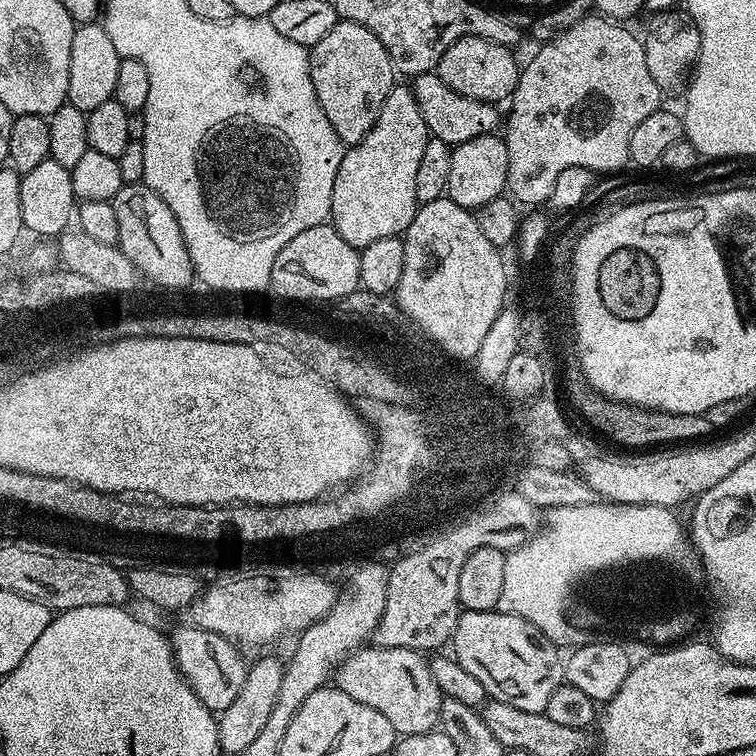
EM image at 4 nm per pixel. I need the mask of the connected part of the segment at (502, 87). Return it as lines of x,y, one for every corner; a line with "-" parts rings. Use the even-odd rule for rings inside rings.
464,36
456,40
446,54
442,54
438,65
438,74
450,90
458,90
458,94
466,94
466,98
481,100
483,104
496,104
500,100
507,101
520,77
521,65
516,64
516,56
511,47
499,44
486,38

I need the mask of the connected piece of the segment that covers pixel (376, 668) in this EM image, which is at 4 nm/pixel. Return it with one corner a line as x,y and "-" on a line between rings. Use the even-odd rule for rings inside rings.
375,646
357,648
336,669
334,684
346,694
350,694
354,702
362,702
362,706
370,706
370,710
378,710
378,714
382,714
382,718
386,718
386,722
390,722
390,726
394,726
394,730
400,736
431,732
440,723
442,699
440,687
434,680
431,663
413,648
377,648

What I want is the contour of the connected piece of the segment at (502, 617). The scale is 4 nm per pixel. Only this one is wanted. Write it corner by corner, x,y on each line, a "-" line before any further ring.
499,610
461,611
450,648
462,670
474,674
491,699
518,706
518,710
543,712
546,702
550,702
550,694
565,683
565,657
561,649
551,644
533,624
526,622
526,618
514,614

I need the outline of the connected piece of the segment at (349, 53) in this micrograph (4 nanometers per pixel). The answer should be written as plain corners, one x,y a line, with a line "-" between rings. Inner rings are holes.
337,19
334,30
311,48
308,61
314,94
326,118
330,118
334,134
338,134
346,146
362,142
362,138
370,134
374,122
378,122
378,114
382,114
382,106
398,80
390,54
386,54
386,46
382,46
366,26

